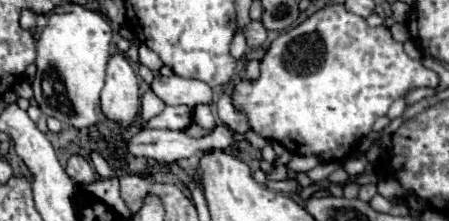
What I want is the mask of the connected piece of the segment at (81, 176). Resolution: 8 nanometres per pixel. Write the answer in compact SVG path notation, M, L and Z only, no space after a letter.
M70 155L68 163L66 163L66 175L76 183L76 185L88 185L98 181L98 173L94 171L94 167L88 163L88 159L84 159L82 155Z

